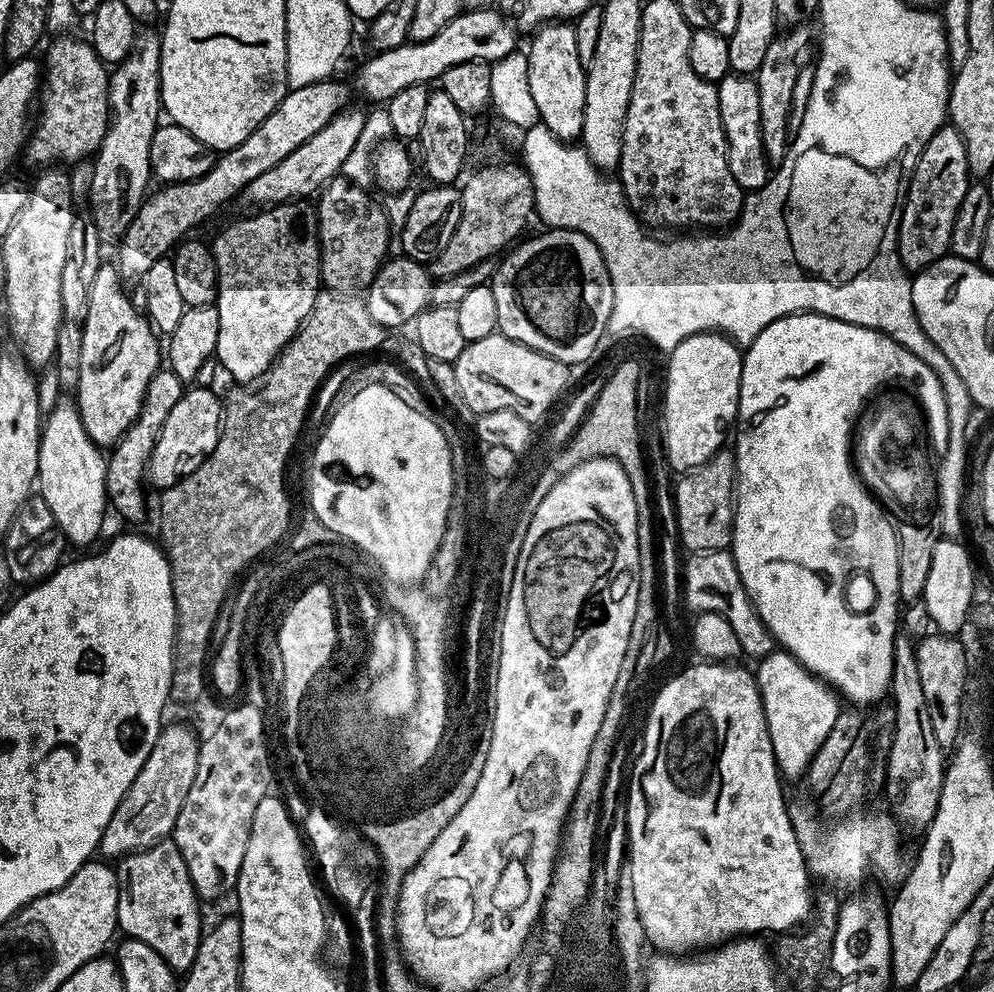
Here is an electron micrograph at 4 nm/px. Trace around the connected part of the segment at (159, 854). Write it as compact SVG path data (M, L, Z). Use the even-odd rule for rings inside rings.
M159 840L141 852L119 857L114 871L118 878L118 914L116 922L125 937L141 940L158 950L172 971L183 974L194 962L202 935L200 928L201 901L188 873L186 862L176 841Z

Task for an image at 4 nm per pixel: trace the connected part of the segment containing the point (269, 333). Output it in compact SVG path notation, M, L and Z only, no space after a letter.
M301 198L253 212L256 212L253 216L244 216L226 225L210 244L216 263L214 307L218 310L218 346L215 359L236 382L256 382L263 377L276 363L280 351L300 331L300 323L312 313L316 297L322 291L317 209Z

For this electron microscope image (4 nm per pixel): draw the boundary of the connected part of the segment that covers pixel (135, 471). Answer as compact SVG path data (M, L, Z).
M157 370L154 378L150 378L150 386L146 386L146 394L142 402L142 410L138 414L135 422L126 430L126 434L115 446L107 453L106 459L106 490L111 507L116 507L116 512L124 520L140 520L144 516L144 484L146 488L146 477L148 475L148 463L150 462L150 454L154 450L154 442L158 438L158 434L165 424L170 410L174 410L178 398L182 398L186 391L185 381L178 378L178 374L174 374L171 370Z

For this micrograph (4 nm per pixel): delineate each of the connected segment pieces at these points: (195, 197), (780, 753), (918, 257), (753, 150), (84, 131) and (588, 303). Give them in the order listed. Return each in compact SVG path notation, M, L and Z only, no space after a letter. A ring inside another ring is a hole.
M337 78L319 80L310 86L293 88L278 102L278 106L238 146L221 151L216 164L202 178L187 180L181 184L169 184L161 187L161 192L153 191L138 210L134 222L126 229L118 241L120 257L114 260L121 281L139 281L154 266L154 262L165 259L189 235L191 228L208 220L227 200L232 200L243 193L254 178L274 170L286 154L294 154L302 142L310 142L322 126L349 107L348 88Z
M774 650L759 657L757 664L760 665L754 668L754 675L777 769L785 781L796 780L799 776L801 779L833 729L842 709L841 697L832 685L824 683L813 672L808 672L786 651Z
M951 126L940 128L932 135L930 142L926 142L906 181L896 249L909 273L922 272L936 260L949 255L954 214L958 214L958 206L966 195L969 183L966 142L962 142L962 134L958 134L958 130Z
M729 74L716 84L718 94L718 110L722 114L722 130L726 134L728 143L728 161L730 162L730 174L734 174L734 182L745 190L753 190L763 187L770 177L768 159L762 146L762 130L760 129L760 119L758 118L758 90L756 81L752 76L742 76L739 74Z
M64 34L48 48L48 53L45 54L44 60L42 59L42 68L46 75L42 80L42 95L38 100L38 116L40 112L40 121L35 121L34 127L31 129L30 135L26 143L26 155L28 154L28 160L32 164L44 164L40 166L52 166L57 162L64 162L60 160L68 160L67 162L75 162L88 157L91 157L95 153L96 149L100 147L102 138L106 134L108 129L108 121L110 119L110 109L108 106L108 77L110 75L109 69L106 67L103 60L96 57L96 52L93 50L91 43L87 39L75 40L72 34Z
M569 228L540 231L544 232L529 240L521 239L503 257L505 260L495 265L490 283L494 290L494 303L498 306L496 326L499 335L530 346L555 360L561 360L563 364L575 366L591 358L592 351L608 332L614 306L614 286L610 282L610 274L598 246L594 246L594 242L586 234L571 232Z

